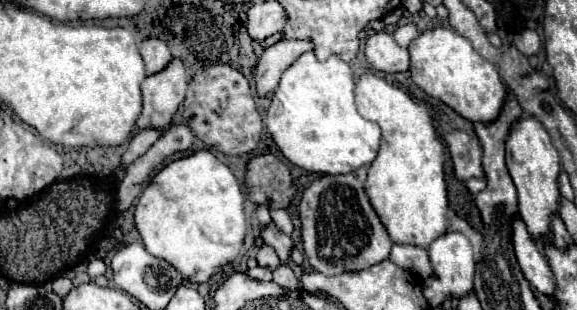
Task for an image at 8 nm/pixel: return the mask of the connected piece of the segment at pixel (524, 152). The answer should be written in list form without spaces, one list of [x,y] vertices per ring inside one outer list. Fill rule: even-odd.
[[[535,116],[521,118],[511,124],[507,138],[505,138],[505,162],[513,184],[519,194],[519,216],[525,222],[529,234],[533,238],[541,238],[549,232],[551,214],[559,208],[559,186],[557,174],[561,170],[559,154],[551,144],[549,132],[535,120]]]

